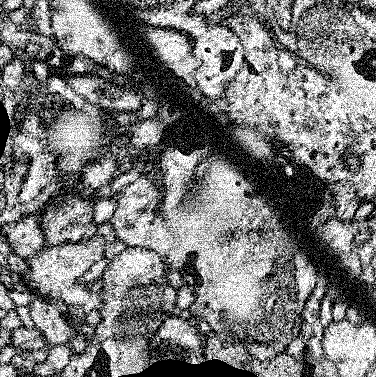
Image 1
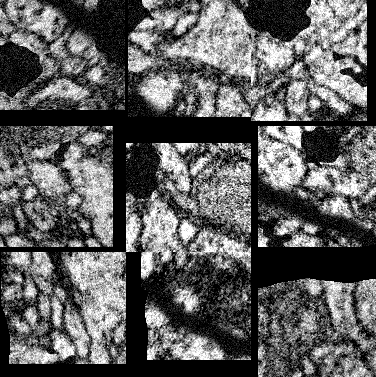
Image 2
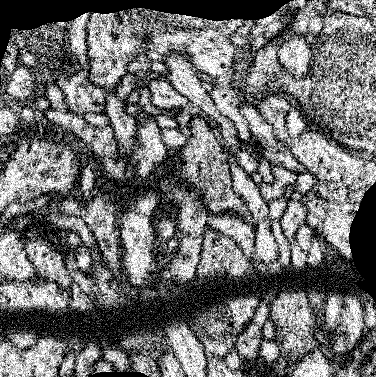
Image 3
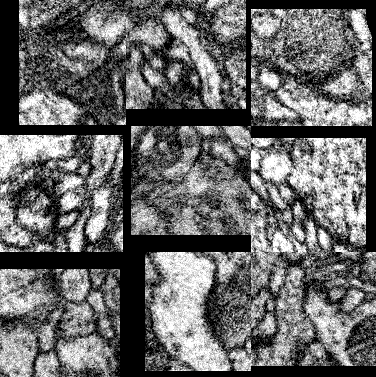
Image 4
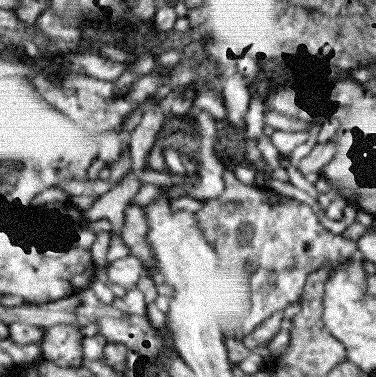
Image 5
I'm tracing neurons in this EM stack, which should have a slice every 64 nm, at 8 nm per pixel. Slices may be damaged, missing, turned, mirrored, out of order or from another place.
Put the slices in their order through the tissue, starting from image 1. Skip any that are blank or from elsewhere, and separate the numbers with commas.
1, 2, 3, 4, 5

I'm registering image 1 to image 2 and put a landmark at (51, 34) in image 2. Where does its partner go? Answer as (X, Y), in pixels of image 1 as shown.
(166, 254)

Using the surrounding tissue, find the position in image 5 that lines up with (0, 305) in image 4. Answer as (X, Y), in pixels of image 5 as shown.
(41, 298)

